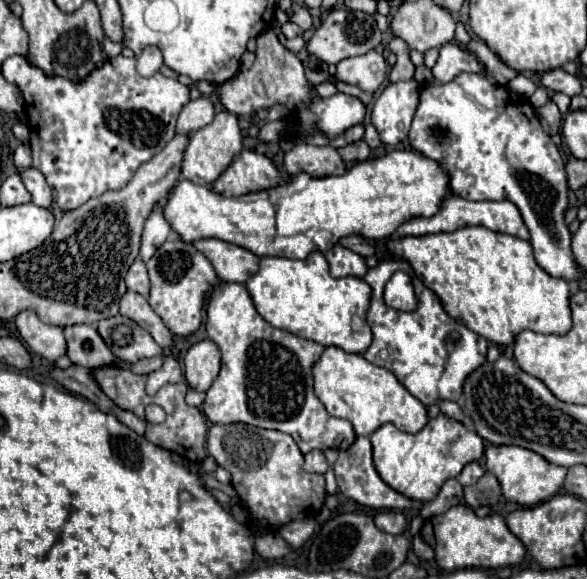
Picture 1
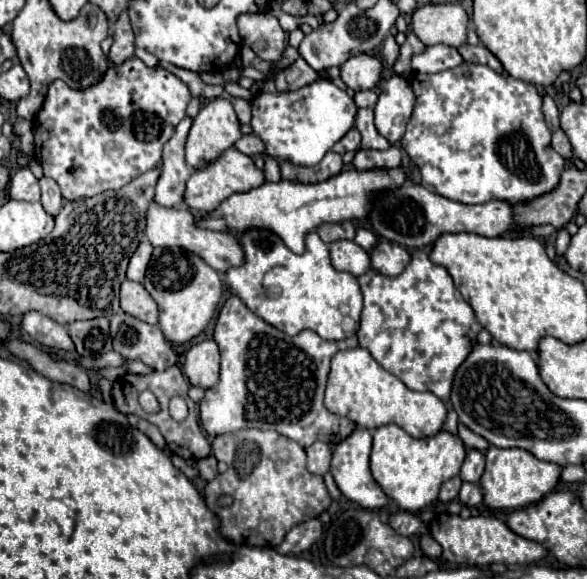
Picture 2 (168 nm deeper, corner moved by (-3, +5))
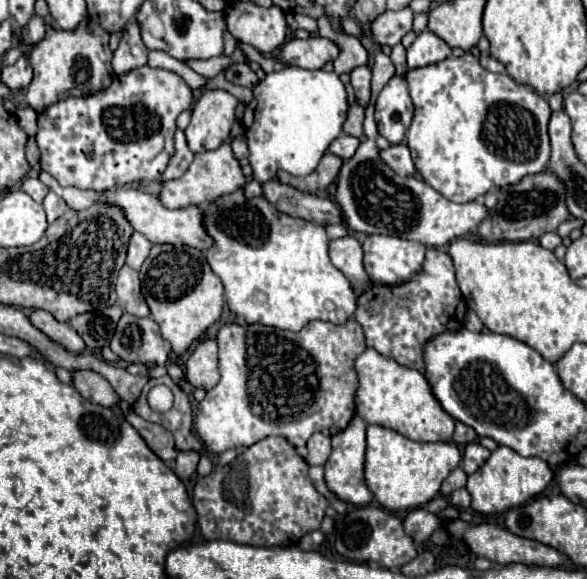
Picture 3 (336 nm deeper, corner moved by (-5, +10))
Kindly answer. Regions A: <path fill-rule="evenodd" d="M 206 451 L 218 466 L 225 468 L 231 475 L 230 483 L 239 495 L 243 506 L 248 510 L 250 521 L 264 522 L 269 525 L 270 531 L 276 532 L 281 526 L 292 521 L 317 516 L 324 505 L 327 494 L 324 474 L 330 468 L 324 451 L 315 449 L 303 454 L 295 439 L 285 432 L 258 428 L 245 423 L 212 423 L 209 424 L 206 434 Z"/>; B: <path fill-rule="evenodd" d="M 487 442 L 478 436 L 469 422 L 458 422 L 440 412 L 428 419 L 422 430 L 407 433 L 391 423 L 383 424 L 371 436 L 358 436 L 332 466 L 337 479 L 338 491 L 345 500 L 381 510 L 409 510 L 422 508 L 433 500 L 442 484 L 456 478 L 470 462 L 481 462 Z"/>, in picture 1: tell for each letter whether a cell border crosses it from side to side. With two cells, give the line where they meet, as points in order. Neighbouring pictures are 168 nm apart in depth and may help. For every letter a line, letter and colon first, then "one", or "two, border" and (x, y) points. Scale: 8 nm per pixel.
A: two, border (304, 454), (302, 466), (308, 472), (323, 475)
B: two, border (369, 437), (372, 446), (372, 461), (378, 475), (394, 489), (408, 497), (425, 502)

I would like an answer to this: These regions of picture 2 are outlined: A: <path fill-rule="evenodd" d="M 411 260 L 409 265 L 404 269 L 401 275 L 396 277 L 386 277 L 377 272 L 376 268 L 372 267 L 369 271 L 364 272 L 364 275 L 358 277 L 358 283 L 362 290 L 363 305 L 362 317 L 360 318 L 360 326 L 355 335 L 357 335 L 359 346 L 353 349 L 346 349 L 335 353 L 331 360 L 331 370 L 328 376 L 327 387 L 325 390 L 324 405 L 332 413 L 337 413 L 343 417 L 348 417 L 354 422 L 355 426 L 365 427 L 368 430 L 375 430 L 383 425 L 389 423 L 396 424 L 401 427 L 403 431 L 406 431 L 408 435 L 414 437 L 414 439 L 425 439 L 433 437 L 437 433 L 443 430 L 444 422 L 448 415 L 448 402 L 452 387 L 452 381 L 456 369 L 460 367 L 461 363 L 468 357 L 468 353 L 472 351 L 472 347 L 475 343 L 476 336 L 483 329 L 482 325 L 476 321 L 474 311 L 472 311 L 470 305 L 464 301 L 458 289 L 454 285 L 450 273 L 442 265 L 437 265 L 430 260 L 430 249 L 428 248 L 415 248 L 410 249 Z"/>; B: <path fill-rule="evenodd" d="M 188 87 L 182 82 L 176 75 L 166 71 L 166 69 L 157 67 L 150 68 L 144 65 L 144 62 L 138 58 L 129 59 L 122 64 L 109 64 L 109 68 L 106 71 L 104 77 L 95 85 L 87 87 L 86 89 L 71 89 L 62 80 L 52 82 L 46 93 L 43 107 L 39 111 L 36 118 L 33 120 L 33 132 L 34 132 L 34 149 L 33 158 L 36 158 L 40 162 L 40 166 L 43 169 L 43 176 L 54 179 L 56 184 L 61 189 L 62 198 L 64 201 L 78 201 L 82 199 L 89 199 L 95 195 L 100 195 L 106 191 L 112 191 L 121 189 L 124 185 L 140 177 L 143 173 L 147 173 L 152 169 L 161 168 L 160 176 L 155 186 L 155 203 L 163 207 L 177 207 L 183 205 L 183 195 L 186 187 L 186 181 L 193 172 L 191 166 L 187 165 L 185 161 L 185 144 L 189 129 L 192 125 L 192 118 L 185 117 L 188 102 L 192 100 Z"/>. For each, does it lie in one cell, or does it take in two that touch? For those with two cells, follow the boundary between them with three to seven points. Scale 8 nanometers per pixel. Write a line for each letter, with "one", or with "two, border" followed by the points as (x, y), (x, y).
A: two, border (359, 346), (365, 348), (381, 366), (409, 388), (429, 390), (447, 403)
B: two, border (185, 118), (175, 127), (163, 144), (160, 166)

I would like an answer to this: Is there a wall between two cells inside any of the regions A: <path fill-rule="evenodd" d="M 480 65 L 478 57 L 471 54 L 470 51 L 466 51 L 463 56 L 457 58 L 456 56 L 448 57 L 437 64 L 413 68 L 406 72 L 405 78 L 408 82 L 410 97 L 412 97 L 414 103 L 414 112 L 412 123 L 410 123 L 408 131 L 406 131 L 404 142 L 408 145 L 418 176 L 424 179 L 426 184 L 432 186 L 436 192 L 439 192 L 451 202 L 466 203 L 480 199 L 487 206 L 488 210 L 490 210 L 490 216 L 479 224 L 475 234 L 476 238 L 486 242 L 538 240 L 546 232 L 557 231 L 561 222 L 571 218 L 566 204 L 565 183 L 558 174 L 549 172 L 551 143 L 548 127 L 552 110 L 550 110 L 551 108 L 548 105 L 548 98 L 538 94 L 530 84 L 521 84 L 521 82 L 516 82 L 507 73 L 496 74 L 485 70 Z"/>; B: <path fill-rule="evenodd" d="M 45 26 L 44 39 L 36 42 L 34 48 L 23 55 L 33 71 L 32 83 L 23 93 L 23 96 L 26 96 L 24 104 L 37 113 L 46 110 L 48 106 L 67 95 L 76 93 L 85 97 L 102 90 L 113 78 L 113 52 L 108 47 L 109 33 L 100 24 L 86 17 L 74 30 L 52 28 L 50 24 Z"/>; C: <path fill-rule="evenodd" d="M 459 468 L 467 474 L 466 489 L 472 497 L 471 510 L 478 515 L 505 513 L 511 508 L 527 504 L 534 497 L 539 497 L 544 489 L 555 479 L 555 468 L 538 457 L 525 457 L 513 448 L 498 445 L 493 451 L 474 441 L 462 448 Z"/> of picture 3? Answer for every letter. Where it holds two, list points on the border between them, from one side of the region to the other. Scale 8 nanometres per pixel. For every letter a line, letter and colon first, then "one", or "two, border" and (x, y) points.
A: two, border (548, 171), (524, 176), (517, 183), (492, 189), (479, 198)
B: one
C: two, border (491, 451), (483, 464), (476, 471), (467, 475)

